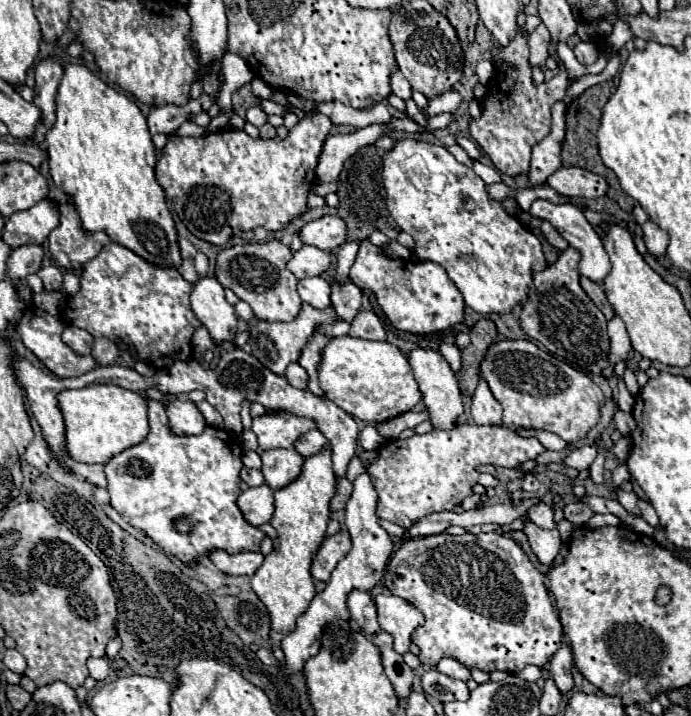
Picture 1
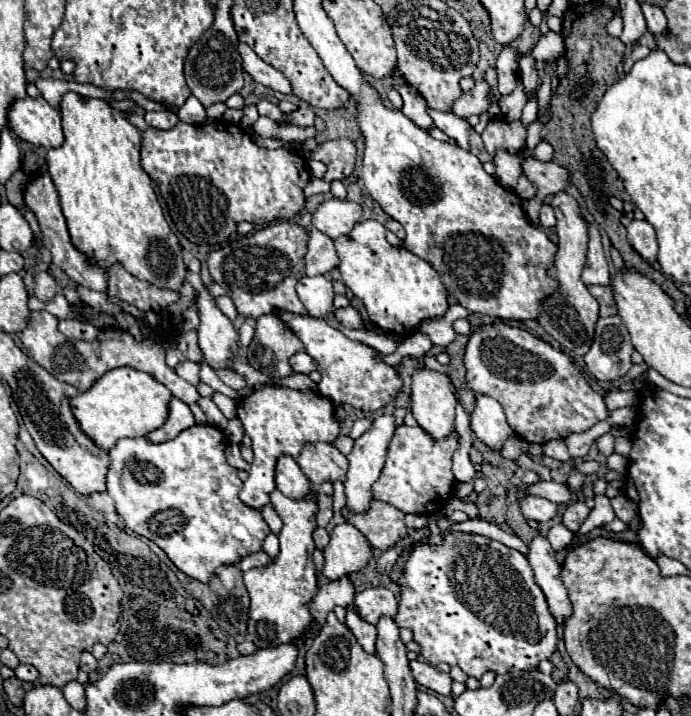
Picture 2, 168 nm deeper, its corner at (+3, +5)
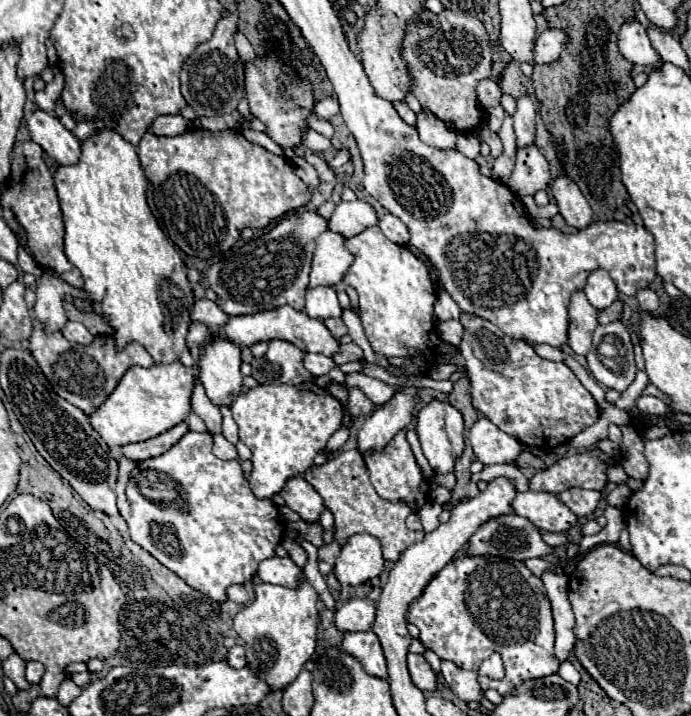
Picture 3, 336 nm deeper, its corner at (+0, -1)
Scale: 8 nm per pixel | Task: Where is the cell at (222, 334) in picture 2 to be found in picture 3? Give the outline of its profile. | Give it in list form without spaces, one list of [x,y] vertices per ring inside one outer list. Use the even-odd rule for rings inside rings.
[[[227,340],[207,342],[199,352],[199,380],[215,406],[229,406],[241,392],[241,350]]]

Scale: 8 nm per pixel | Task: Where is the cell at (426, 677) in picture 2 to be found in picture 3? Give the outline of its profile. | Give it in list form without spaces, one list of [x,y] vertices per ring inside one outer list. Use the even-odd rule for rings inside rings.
[[[409,652],[407,654],[407,668],[409,668],[411,680],[417,688],[429,690],[429,692],[437,690],[437,676],[435,676],[435,672],[431,670],[431,666],[427,664],[427,660],[423,656]]]

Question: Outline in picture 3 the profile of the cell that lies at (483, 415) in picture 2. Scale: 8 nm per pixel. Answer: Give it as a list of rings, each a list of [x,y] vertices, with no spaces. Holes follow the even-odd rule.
[[[481,416],[473,424],[469,432],[469,442],[473,446],[475,458],[485,466],[513,462],[521,452],[521,444],[515,438],[507,436],[503,430],[499,430],[485,416]]]

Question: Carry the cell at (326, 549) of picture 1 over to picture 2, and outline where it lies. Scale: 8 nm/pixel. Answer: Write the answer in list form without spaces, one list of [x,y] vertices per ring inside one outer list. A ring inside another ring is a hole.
[[[344,522],[334,526],[330,534],[330,544],[322,550],[322,554],[322,574],[328,580],[338,580],[346,574],[360,572],[372,556],[372,546],[358,528]]]

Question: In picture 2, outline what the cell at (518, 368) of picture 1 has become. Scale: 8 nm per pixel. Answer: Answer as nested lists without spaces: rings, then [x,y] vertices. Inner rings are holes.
[[[492,324],[478,328],[476,332],[470,334],[464,364],[466,364],[468,386],[472,386],[476,394],[488,394],[496,398],[504,408],[510,428],[528,442],[544,444],[554,438],[566,438],[572,432],[586,432],[596,422],[608,418],[604,398],[592,390],[592,386],[588,384],[584,374],[576,368],[572,358],[560,350],[554,350],[550,344],[536,338],[528,330],[512,328],[506,324],[496,326]]]

